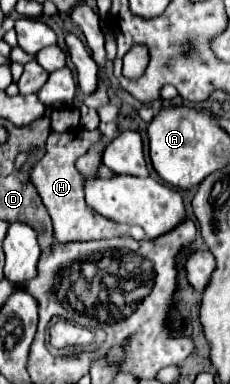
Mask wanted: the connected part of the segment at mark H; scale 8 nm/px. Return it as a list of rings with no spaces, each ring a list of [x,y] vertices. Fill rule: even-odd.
[[[86,128],[68,130],[64,134],[50,132],[46,140],[44,156],[30,168],[30,182],[36,186],[50,218],[54,224],[54,238],[58,242],[70,242],[70,240],[100,240],[100,238],[114,238],[114,236],[134,236],[136,240],[144,238],[144,230],[138,226],[124,226],[116,224],[98,212],[94,212],[84,202],[84,190],[82,190],[82,176],[78,174],[74,162],[86,154],[86,150],[102,136],[98,130],[90,132]]]

